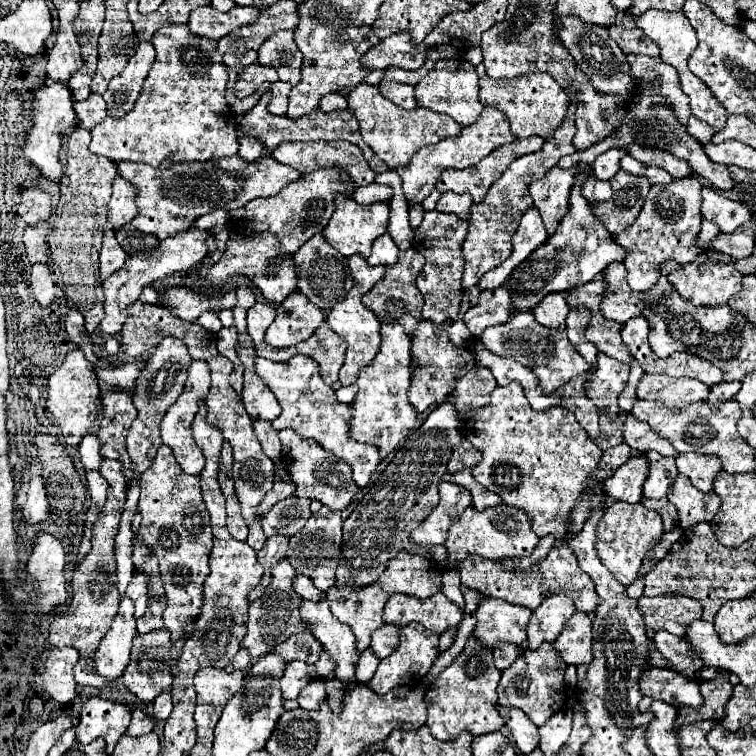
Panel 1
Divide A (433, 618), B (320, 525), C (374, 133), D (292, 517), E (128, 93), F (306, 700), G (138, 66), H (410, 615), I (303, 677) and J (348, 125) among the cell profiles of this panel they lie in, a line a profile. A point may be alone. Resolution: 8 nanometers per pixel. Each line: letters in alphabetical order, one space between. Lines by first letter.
A H
B
C
D
E G
F
I
J

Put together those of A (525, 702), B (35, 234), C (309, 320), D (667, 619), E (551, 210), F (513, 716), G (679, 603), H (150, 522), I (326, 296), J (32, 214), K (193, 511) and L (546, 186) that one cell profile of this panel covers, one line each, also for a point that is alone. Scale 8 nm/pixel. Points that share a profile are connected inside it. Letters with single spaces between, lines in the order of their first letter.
A
B
C
D G
E L
F
H K
I
J

